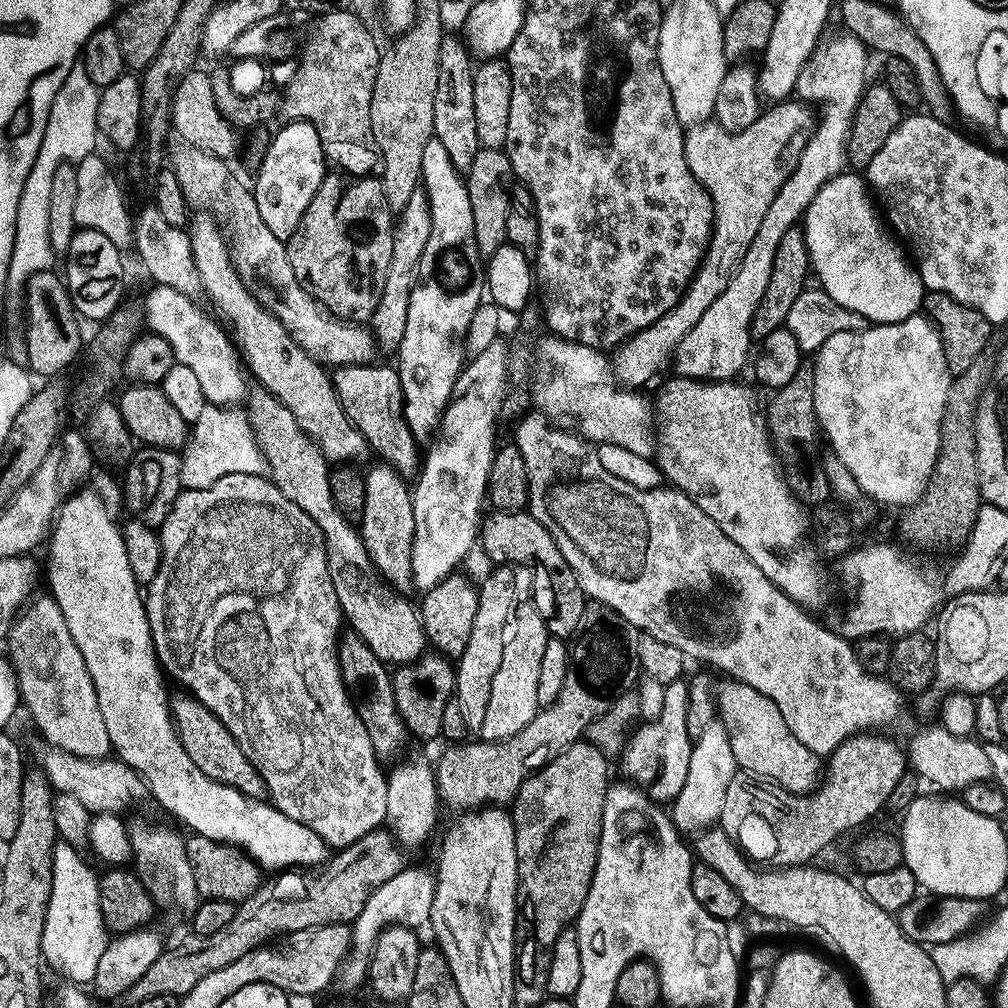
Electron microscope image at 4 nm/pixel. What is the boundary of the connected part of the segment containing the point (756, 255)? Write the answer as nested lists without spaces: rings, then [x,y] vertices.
[[[843,35],[836,36],[833,40],[825,39],[817,44],[816,51],[798,74],[795,95],[809,105],[821,104],[818,123],[807,137],[807,144],[801,151],[796,168],[770,203],[750,248],[731,273],[728,285],[678,342],[674,353],[675,375],[709,382],[739,377],[739,372],[748,360],[748,351],[754,347],[754,310],[758,310],[758,302],[762,302],[762,294],[766,294],[766,285],[770,283],[770,270],[774,270],[774,253],[778,251],[778,242],[782,242],[782,234],[801,223],[804,211],[808,209],[810,202],[814,202],[814,194],[818,194],[820,187],[845,171],[852,119],[870,80],[870,52],[857,36]]]

